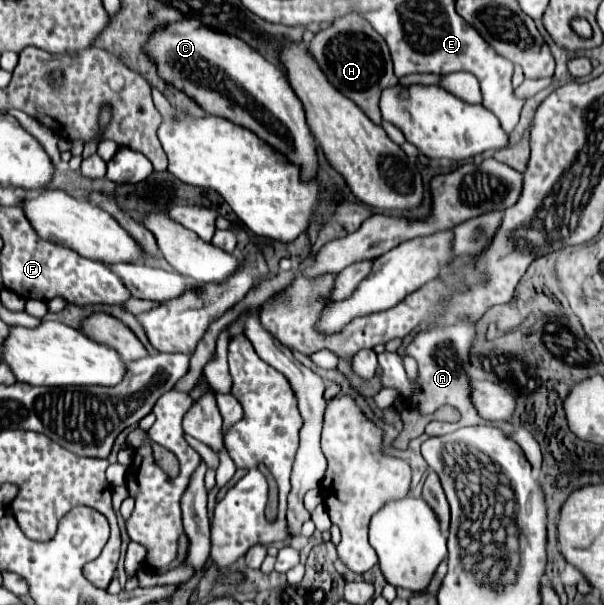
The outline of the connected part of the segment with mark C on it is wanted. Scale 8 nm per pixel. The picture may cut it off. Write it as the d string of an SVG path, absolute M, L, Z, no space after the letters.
M181 21L175 25L169 25L153 35L149 41L147 51L155 57L157 67L159 67L159 77L165 79L167 83L175 85L177 89L185 91L189 97L193 97L209 115L221 115L231 119L233 123L257 133L259 139L269 143L275 151L285 155L291 163L301 167L301 179L311 181L319 175L319 157L317 157L317 143L315 137L307 125L305 119L305 109L301 107L299 97L291 89L285 73L263 59L257 51L249 49L243 41L239 41L233 35L217 33L201 25L199 21Z

